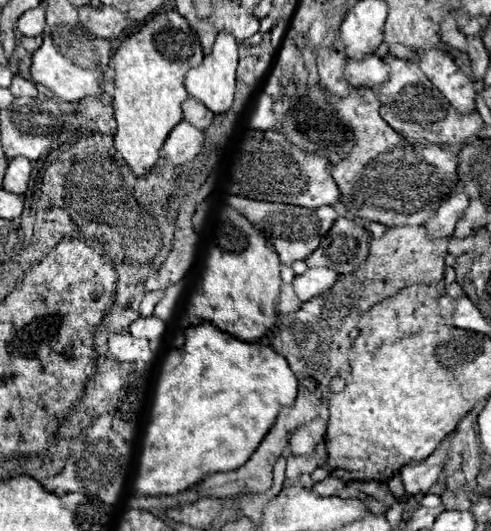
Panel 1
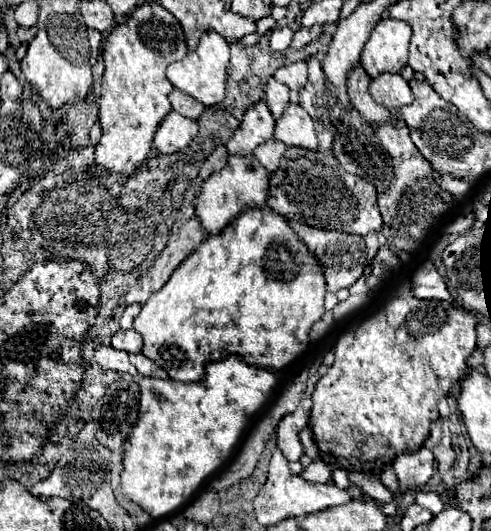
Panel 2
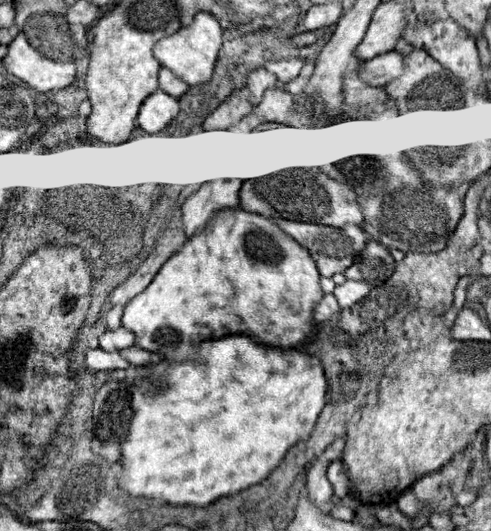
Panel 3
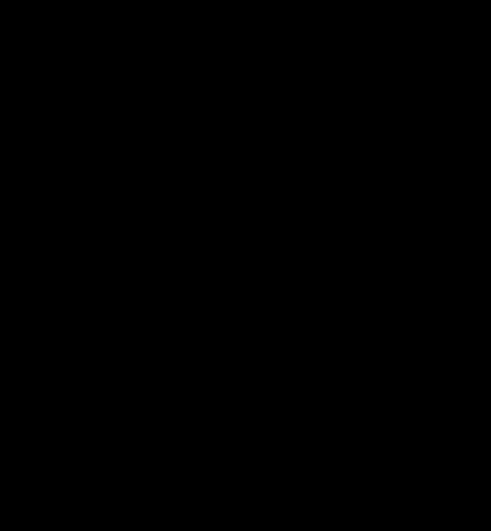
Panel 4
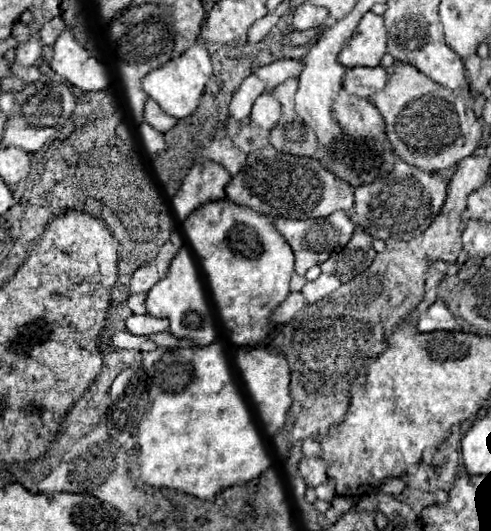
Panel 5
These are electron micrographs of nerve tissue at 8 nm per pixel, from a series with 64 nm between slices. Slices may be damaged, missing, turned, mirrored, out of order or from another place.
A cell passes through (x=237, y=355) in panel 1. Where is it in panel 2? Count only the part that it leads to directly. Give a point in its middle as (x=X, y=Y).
(x=200, y=444)

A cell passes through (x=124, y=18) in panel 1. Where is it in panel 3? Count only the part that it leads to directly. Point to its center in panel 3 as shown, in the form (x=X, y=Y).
(x=88, y=13)

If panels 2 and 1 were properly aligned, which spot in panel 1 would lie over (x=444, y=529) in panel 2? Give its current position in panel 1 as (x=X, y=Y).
(x=446, y=530)

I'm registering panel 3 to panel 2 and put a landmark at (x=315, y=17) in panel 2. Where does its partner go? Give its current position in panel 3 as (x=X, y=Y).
(x=313, y=20)

